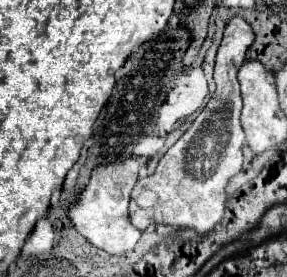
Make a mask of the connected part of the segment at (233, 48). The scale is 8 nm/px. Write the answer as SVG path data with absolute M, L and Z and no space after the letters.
M233 16L227 22L215 64L217 90L191 128L161 158L157 170L149 178L137 180L131 192L129 218L137 230L143 232L149 224L171 224L205 234L213 230L217 222L221 222L227 200L225 186L241 170L243 162L241 148L245 136L239 120L243 102L239 94L237 70L245 62L245 52L253 40L255 32L241 16Z

